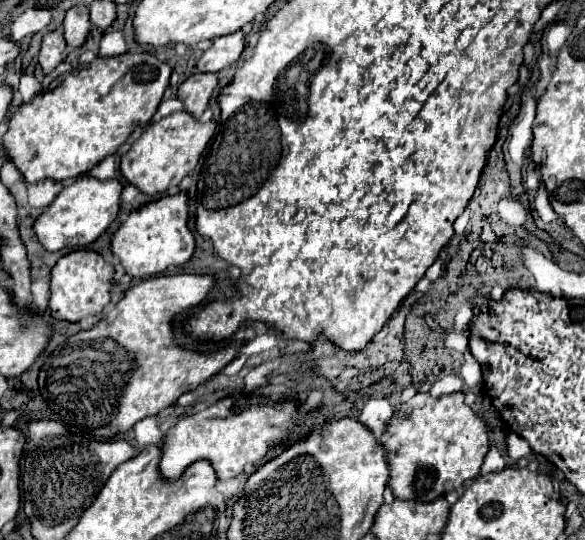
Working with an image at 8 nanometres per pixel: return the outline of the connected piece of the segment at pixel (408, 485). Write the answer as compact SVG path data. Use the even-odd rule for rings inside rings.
M418 392L408 402L398 404L398 412L380 442L390 452L388 484L392 492L396 498L418 502L430 502L474 480L490 450L488 424L464 402L464 392L442 394L440 398L430 392Z

